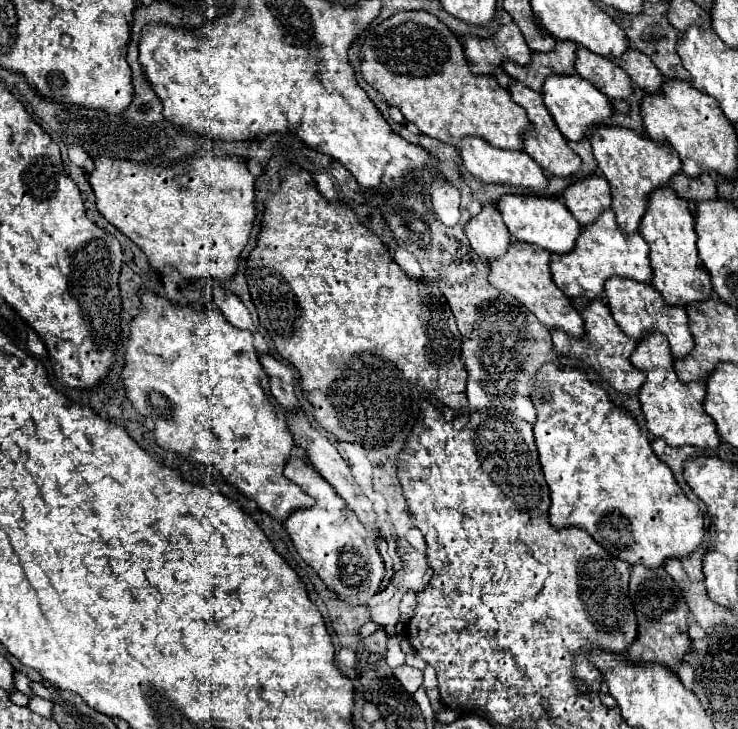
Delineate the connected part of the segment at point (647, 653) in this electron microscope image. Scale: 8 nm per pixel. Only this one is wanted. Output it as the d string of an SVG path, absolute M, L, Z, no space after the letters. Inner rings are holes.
M634 565L630 573L630 599L638 617L638 639L622 657L630 663L658 663L670 671L676 671L676 665L680 665L686 653L692 651L692 639L688 635L688 603L666 569Z

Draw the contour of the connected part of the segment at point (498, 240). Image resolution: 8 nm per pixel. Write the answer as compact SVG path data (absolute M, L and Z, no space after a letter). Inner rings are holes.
M484 205L482 213L466 223L464 233L478 257L486 261L502 257L512 241L510 231L506 229L500 211L494 205Z

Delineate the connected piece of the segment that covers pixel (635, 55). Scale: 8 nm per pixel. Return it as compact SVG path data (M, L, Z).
M628 49L624 55L620 55L616 59L616 63L632 77L632 81L646 91L648 95L658 95L662 93L662 85L664 85L664 77L662 73L658 73L658 69L654 67L654 63L640 51L636 49Z

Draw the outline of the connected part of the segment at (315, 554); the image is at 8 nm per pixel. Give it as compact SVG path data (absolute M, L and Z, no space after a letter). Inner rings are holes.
M292 457L284 469L284 475L302 487L304 493L314 497L316 505L300 509L288 517L284 529L292 539L298 555L318 573L330 591L334 591L348 605L366 605L372 595L380 591L386 569L378 553L374 537L362 527L356 513L346 507L342 497L316 473L306 461Z

